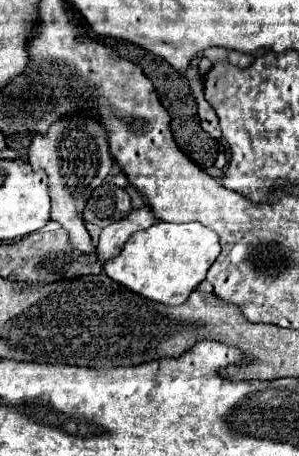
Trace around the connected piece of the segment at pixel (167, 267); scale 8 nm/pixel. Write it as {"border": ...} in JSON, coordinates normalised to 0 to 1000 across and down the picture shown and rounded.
{"border":[[[522,485],[508,498],[462,507],[421,529],[401,559],[361,568],[348,581],[348,599],[415,621],[435,638],[548,669],[595,669],[629,656],[629,638],[656,634],[669,616],[682,616],[702,581],[722,572],[736,555],[729,515],[682,498],[676,489],[548,489]]]}

